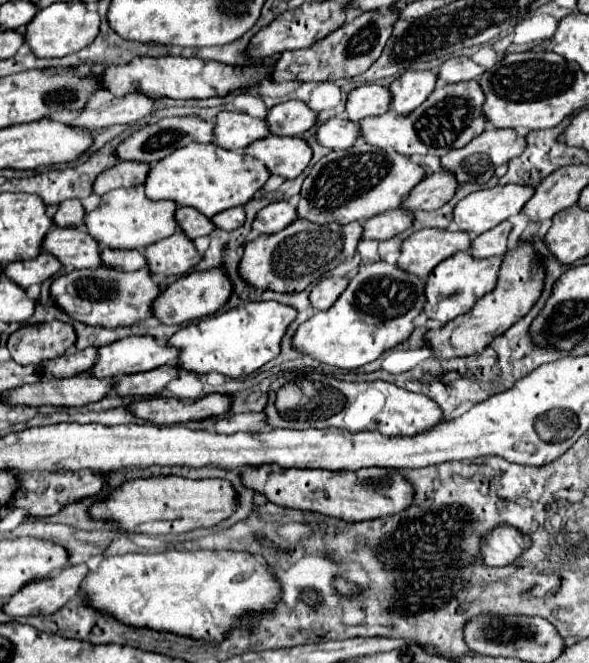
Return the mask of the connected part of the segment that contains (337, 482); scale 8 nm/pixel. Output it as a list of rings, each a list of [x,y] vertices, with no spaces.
[[[278,465],[242,467],[240,481],[244,487],[262,493],[268,501],[280,507],[316,511],[348,521],[376,519],[404,511],[412,501],[412,487],[396,469],[356,469],[356,471],[326,471],[326,469],[284,469]]]

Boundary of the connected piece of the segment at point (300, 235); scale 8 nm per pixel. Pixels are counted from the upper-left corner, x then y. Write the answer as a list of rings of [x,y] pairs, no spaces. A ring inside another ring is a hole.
[[[296,219],[286,229],[260,235],[258,239],[246,243],[240,261],[240,275],[256,289],[272,289],[280,293],[298,293],[308,285],[316,285],[328,275],[328,269],[338,267],[342,261],[356,253],[356,245],[362,239],[362,225],[354,221],[352,225],[318,225],[308,219]]]

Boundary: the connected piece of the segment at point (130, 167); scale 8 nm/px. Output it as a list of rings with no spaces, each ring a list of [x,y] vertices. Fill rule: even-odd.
[[[120,161],[114,167],[102,171],[94,181],[94,193],[104,195],[118,187],[134,187],[146,181],[150,171],[148,163],[140,161]]]

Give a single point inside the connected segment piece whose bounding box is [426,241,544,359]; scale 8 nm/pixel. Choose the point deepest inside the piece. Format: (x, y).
(521, 280)

